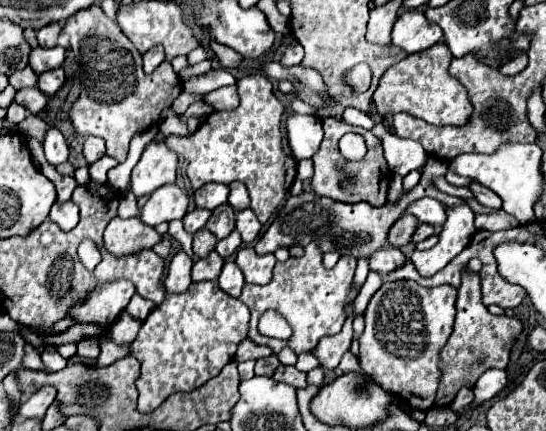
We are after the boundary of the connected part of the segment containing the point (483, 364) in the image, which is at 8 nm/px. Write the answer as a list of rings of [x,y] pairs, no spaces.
[[[466,267],[462,269],[462,283],[458,287],[458,299],[456,299],[456,323],[454,331],[448,339],[448,343],[440,351],[440,387],[436,393],[436,407],[448,407],[460,387],[472,389],[478,381],[478,377],[488,369],[506,369],[510,359],[510,349],[518,335],[522,333],[522,323],[514,317],[506,315],[490,315],[486,305],[482,303],[480,293],[480,277],[478,273],[470,273]]]

